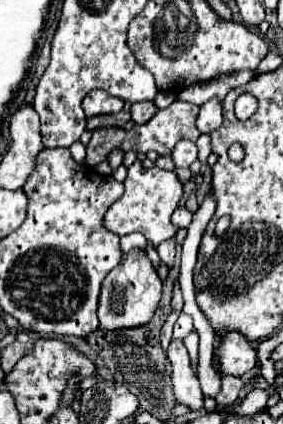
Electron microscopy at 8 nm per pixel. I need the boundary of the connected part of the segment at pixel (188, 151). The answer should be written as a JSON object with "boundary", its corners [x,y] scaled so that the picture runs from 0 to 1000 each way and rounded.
{"boundary":[[[643,330],[608,354],[608,377],[615,377],[622,396],[664,396],[693,373],[700,373],[700,349],[686,335]]]}

